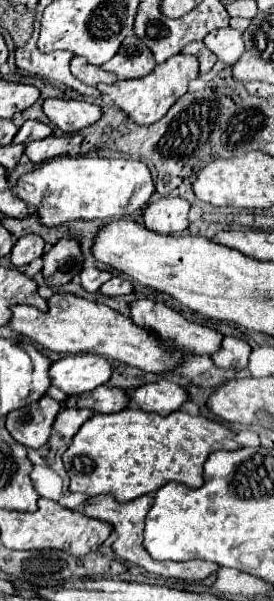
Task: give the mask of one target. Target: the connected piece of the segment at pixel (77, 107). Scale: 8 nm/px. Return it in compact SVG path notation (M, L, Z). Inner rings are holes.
M46 99L44 101L46 117L64 133L76 133L84 127L94 125L102 117L102 109L98 105L86 101L72 101L72 99Z

